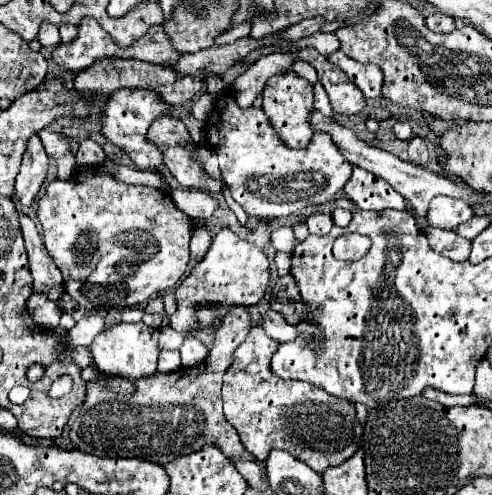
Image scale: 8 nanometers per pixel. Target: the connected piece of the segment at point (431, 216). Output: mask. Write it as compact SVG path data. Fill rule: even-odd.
M437 196L429 204L425 218L417 220L417 228L441 228L441 230L457 230L459 224L467 222L473 216L473 210L467 202L453 200L449 196Z

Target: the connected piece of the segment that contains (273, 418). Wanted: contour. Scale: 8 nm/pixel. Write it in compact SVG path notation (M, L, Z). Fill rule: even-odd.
M253 328L245 338L245 342L239 344L239 348L233 352L233 362L223 376L223 410L227 422L237 430L243 448L251 452L257 460L265 460L271 448L279 448L293 454L297 460L305 462L317 472L323 472L331 464L333 466L341 464L343 460L355 454L363 436L363 426L357 420L355 406L351 402L345 402L343 398L335 398L327 394L325 390L309 382L293 382L275 376L269 368L269 360L277 350L277 346L279 342L269 338L265 330Z

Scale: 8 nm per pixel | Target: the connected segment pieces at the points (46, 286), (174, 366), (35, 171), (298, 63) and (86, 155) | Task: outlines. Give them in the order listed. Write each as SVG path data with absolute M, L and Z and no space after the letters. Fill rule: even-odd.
M19 212L19 222L21 222L21 232L25 238L25 248L29 254L29 270L33 276L33 290L35 292L45 292L49 300L59 302L63 296L63 278L59 268L55 266L53 258L43 246L43 240L39 238L39 232L35 224L31 222L29 216Z
M163 350L159 354L159 372L161 374L169 374L173 370L179 370L181 368L181 356L179 356L179 350Z
M33 134L27 142L21 170L15 180L15 188L17 188L15 192L17 192L17 200L21 206L29 208L35 202L41 190L41 184L45 182L45 176L47 176L47 162L49 158L41 146L41 140L37 134Z
M301 58L293 62L293 66L291 66L291 70L293 70L293 72L297 72L297 74L299 74L301 78L305 78L305 80L309 80L311 84L315 84L315 82L317 82L317 72L313 70L313 66L309 66L309 62L303 62Z
M92 140L83 141L75 154L78 166L100 166L106 159L106 155L99 144Z

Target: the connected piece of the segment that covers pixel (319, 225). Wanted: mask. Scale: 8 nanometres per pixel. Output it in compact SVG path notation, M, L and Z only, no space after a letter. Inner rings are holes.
M311 214L307 218L307 226L312 234L327 235L333 226L331 214Z

